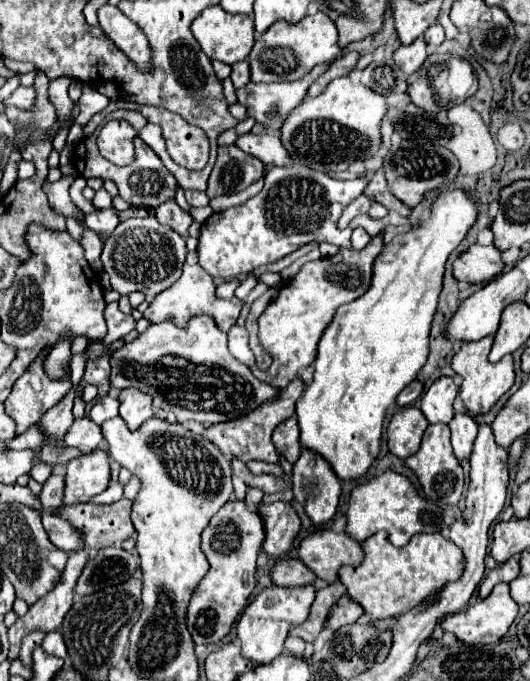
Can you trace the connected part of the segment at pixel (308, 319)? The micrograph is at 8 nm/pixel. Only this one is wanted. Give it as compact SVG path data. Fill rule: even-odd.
M384 231L374 235L370 243L360 251L340 249L334 257L306 263L296 277L280 287L278 297L266 307L266 311L258 319L260 343L272 357L272 365L266 371L260 371L256 363L252 365L252 373L258 379L264 379L272 387L284 389L294 377L298 377L300 369L314 363L318 341L324 335L326 327L332 323L338 307L358 299L368 291L372 281L372 267L376 257L382 253L382 247Z

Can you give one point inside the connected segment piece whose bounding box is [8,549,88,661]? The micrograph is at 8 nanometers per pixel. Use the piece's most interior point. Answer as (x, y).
(47, 614)

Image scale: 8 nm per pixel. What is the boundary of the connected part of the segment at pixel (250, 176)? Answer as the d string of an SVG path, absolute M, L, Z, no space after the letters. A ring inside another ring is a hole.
M226 145L218 149L218 161L210 173L206 195L214 199L218 195L236 193L260 177L264 177L264 163L240 151L236 145Z

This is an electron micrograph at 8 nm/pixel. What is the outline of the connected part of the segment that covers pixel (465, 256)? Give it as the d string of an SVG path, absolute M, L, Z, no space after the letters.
M478 243L470 245L466 253L462 253L454 261L454 277L466 283L484 283L500 275L504 269L502 251L494 245L482 247Z

